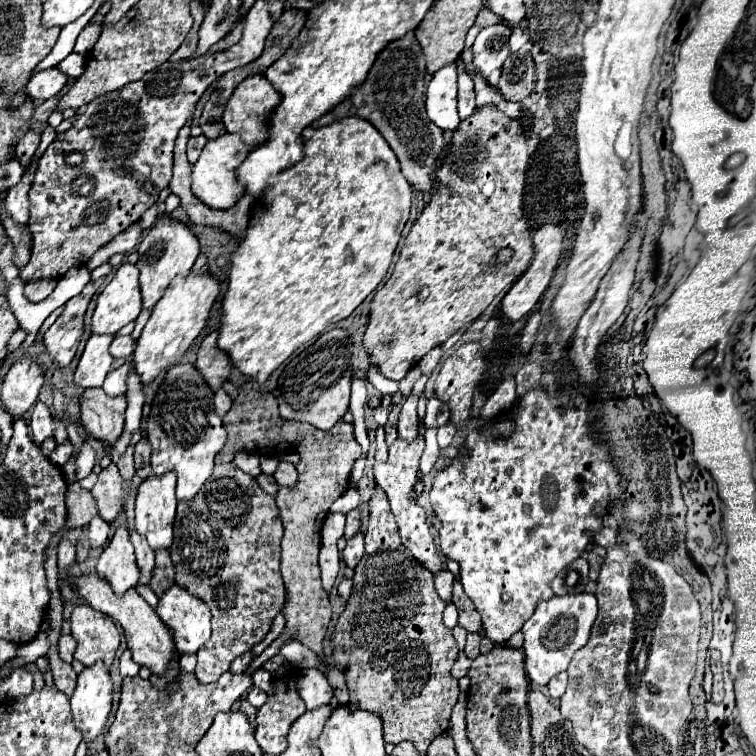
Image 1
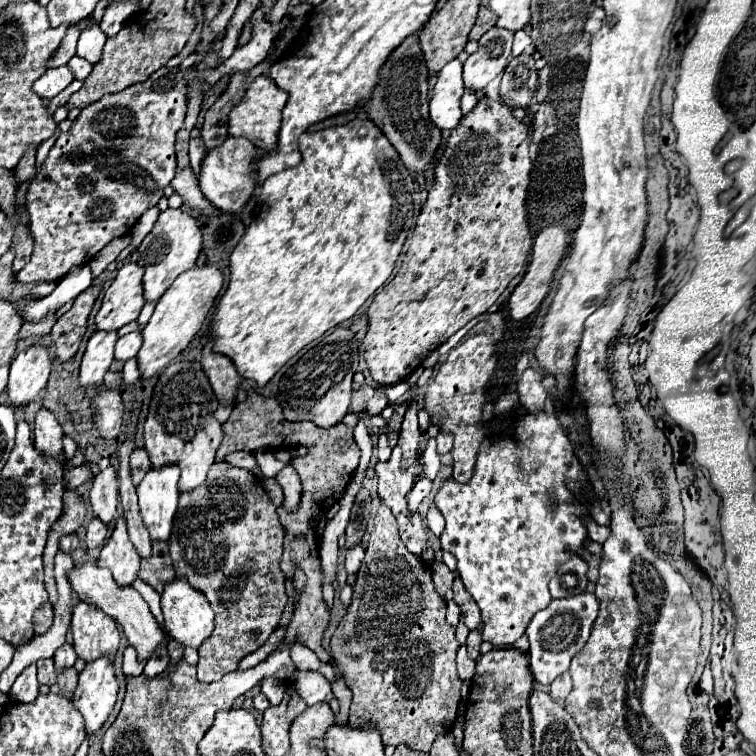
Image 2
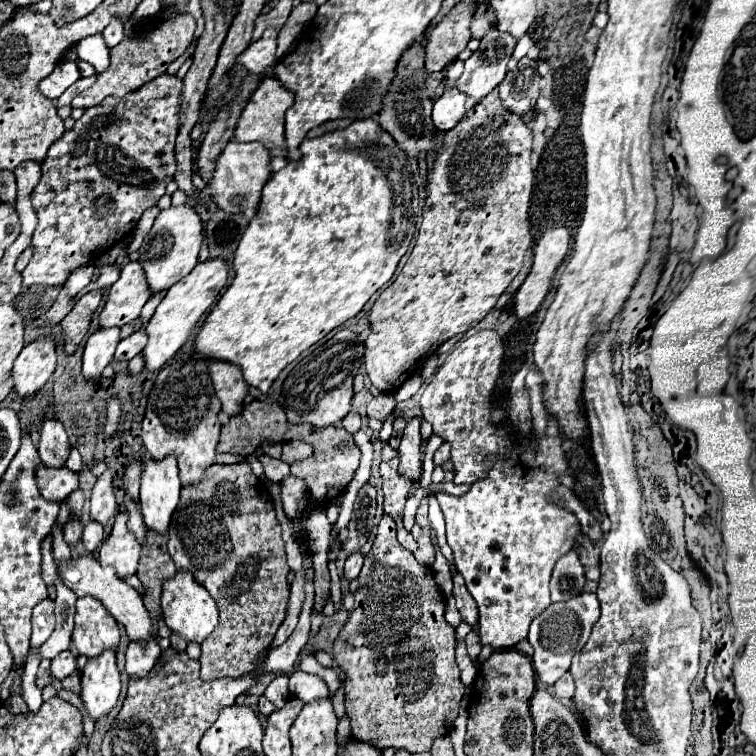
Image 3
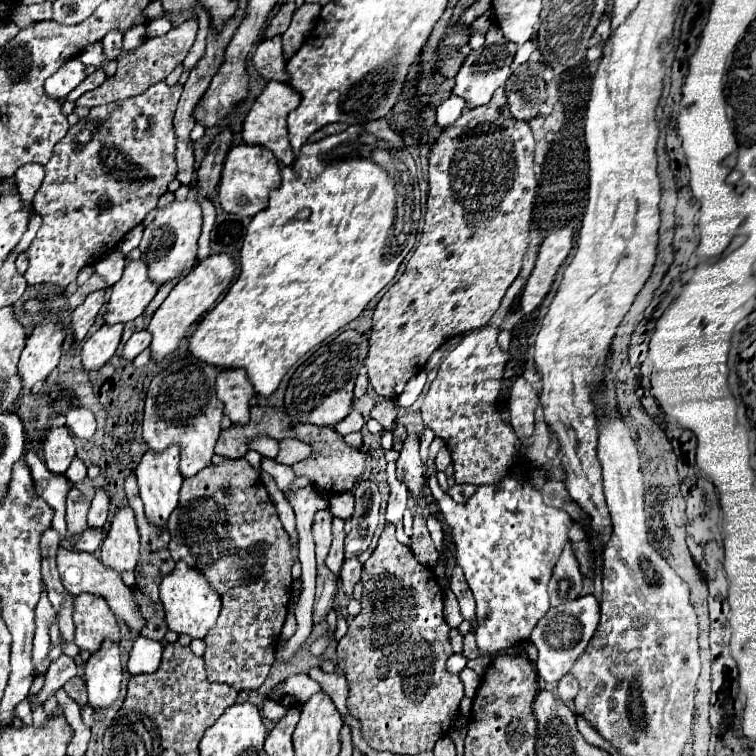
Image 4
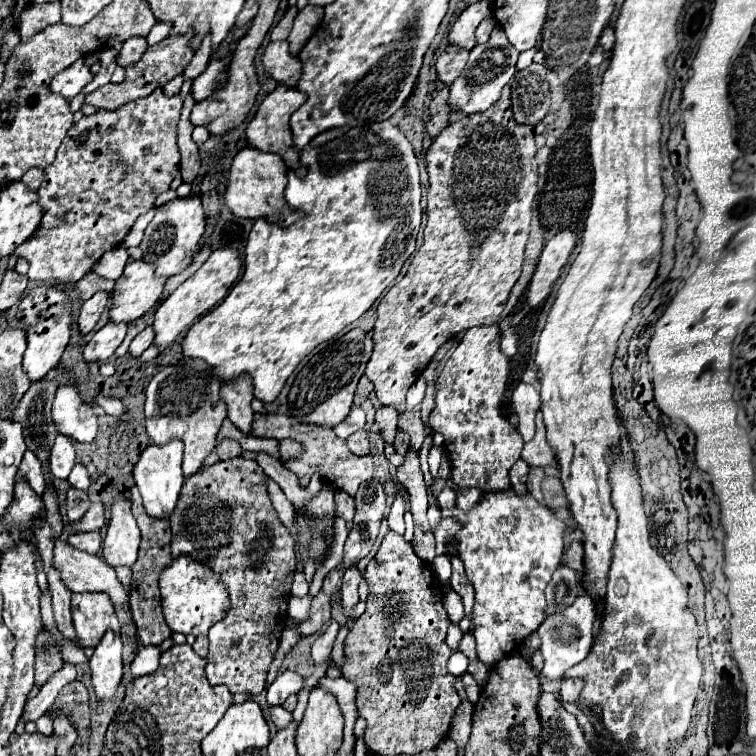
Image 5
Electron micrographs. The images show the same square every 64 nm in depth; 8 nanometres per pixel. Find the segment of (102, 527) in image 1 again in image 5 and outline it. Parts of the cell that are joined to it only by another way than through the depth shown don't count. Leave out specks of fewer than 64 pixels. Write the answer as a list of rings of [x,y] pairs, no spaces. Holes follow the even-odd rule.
[[[78,532],[78,534],[68,536],[68,542],[78,550],[84,550],[88,554],[98,554],[102,536],[100,536],[100,532]]]

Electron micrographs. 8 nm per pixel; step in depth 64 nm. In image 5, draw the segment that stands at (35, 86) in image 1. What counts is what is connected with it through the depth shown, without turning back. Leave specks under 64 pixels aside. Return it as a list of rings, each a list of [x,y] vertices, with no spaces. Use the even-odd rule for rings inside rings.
[[[76,60],[76,64],[68,66],[64,72],[58,72],[54,78],[52,78],[52,92],[54,94],[60,94],[64,96],[66,100],[72,100],[84,84],[88,84],[92,80],[92,74],[90,74],[90,68],[84,64],[84,60]]]

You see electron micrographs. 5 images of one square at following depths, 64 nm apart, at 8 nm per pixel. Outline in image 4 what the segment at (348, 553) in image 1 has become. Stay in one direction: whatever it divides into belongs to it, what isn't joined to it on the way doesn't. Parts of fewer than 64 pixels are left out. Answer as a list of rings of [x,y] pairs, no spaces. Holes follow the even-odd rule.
[[[352,558],[352,560],[346,560],[342,570],[340,570],[340,580],[342,580],[342,586],[348,594],[348,598],[352,598],[352,588],[356,582],[360,582],[360,574],[362,574],[362,564],[358,558]]]

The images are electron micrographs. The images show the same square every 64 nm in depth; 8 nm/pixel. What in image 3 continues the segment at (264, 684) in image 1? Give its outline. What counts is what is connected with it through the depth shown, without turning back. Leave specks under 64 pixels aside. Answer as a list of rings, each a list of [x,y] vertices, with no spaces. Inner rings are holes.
[[[278,676],[274,678],[268,688],[266,688],[266,698],[276,706],[276,708],[282,708],[286,698],[288,698],[288,676]]]

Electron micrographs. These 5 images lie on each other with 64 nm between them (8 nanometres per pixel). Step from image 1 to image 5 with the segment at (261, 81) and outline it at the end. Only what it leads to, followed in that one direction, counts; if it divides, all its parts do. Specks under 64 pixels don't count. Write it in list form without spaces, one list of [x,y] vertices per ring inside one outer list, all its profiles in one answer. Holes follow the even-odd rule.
[[[278,84],[274,92],[266,94],[266,98],[262,100],[262,104],[258,106],[254,118],[248,122],[248,128],[246,128],[246,138],[248,138],[248,144],[252,148],[258,148],[262,152],[274,152],[278,156],[282,156],[282,160],[286,162],[286,166],[290,170],[300,170],[300,154],[294,152],[294,144],[292,144],[292,134],[290,134],[290,116],[294,110],[298,110],[302,104],[306,102],[306,94],[296,90],[296,88],[290,88],[290,86],[282,86]]]

